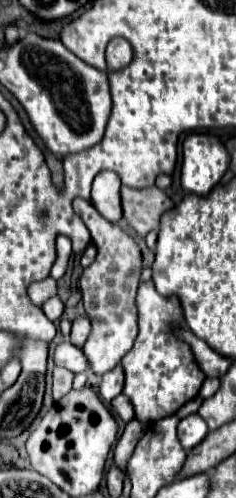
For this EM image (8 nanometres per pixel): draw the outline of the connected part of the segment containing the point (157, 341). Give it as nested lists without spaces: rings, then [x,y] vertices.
[[[147,280],[139,286],[137,308],[139,336],[133,348],[121,360],[125,370],[123,392],[131,398],[137,420],[155,422],[175,414],[185,402],[195,398],[205,380],[205,374],[201,372],[191,346],[175,336],[175,330],[183,326],[181,302],[175,296],[161,296],[155,290],[153,280]]]

